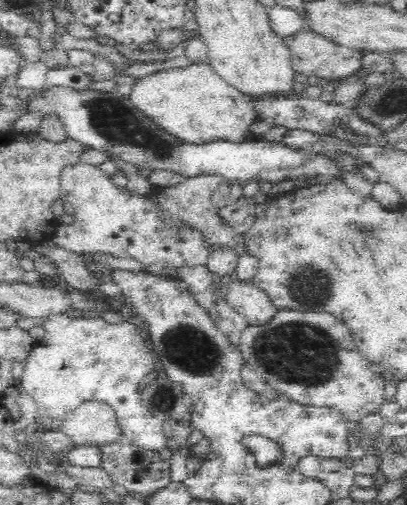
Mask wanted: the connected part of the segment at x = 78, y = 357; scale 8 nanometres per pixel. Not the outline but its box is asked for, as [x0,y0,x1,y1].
[19,313,166,452]

